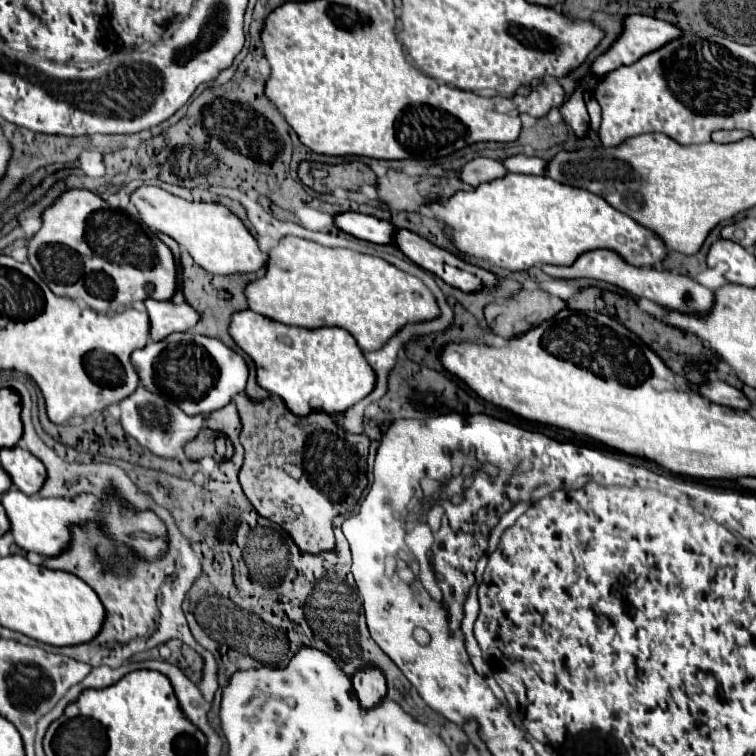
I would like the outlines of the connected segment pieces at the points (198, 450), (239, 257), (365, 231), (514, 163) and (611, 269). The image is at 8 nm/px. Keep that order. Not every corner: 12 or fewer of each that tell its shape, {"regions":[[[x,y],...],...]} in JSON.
{"regions":[[[203,428],[197,438],[187,442],[185,456],[201,460],[215,456],[217,434]],[[159,186],[131,194],[141,220],[213,274],[267,262],[221,204]],[[367,214],[333,216],[339,230],[375,244],[393,242],[395,226]],[[509,156],[501,162],[509,172],[543,174],[545,160]],[[589,250],[553,278],[603,280],[683,314],[705,314],[713,292],[693,278],[637,268]]]}

